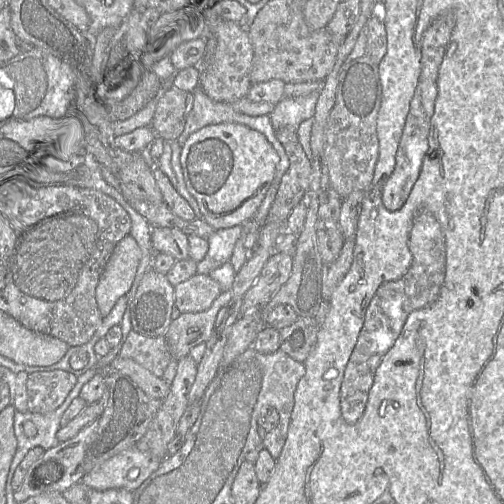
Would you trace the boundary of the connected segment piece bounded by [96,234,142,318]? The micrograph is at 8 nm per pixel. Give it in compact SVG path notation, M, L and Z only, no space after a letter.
M130 234L114 248L96 287L96 302L103 318L110 313L116 301L130 290L141 256L138 243Z

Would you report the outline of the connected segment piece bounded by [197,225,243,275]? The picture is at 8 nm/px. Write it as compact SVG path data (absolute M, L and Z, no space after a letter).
M243 225L215 230L207 239L206 256L197 262L197 273L209 275L210 272L229 262L236 242L242 235Z

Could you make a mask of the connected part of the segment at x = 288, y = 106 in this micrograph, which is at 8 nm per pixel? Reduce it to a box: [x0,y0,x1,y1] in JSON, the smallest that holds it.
[270,91,319,131]

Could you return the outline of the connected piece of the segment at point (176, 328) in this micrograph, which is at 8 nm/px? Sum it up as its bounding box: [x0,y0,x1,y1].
[164,291,231,360]

